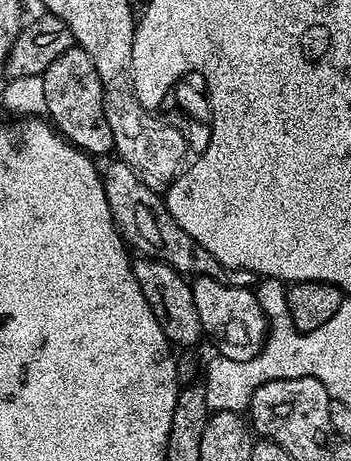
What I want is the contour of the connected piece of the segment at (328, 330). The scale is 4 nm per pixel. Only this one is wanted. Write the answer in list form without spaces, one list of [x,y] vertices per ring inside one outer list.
[[[262,278],[255,289],[262,313],[267,321],[263,340],[251,355],[235,359],[227,355],[223,347],[214,349],[209,363],[205,365],[203,384],[206,407],[210,412],[244,412],[250,406],[253,393],[271,380],[289,380],[293,377],[313,377],[321,381],[331,399],[335,400],[335,319],[331,317],[324,325],[297,333],[297,323],[286,299],[286,286],[279,278]]]

